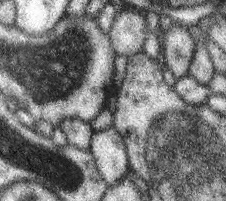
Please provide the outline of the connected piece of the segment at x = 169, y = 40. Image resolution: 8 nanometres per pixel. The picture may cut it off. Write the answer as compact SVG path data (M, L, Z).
M172 23L169 30L159 34L159 61L177 80L188 74L194 52L194 40L189 27Z

